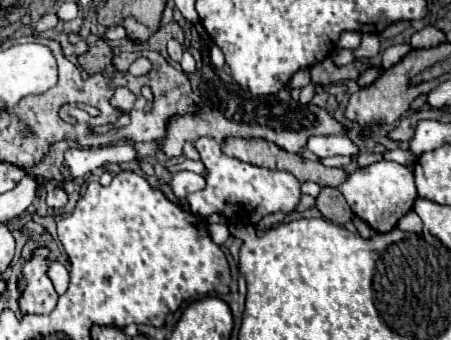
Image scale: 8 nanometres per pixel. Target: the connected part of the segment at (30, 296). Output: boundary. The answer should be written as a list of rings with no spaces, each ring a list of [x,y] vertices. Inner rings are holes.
[[[37,248],[33,258],[23,266],[25,290],[19,296],[19,308],[23,314],[49,314],[57,304],[57,292],[45,276],[49,268],[47,254],[47,248]]]

